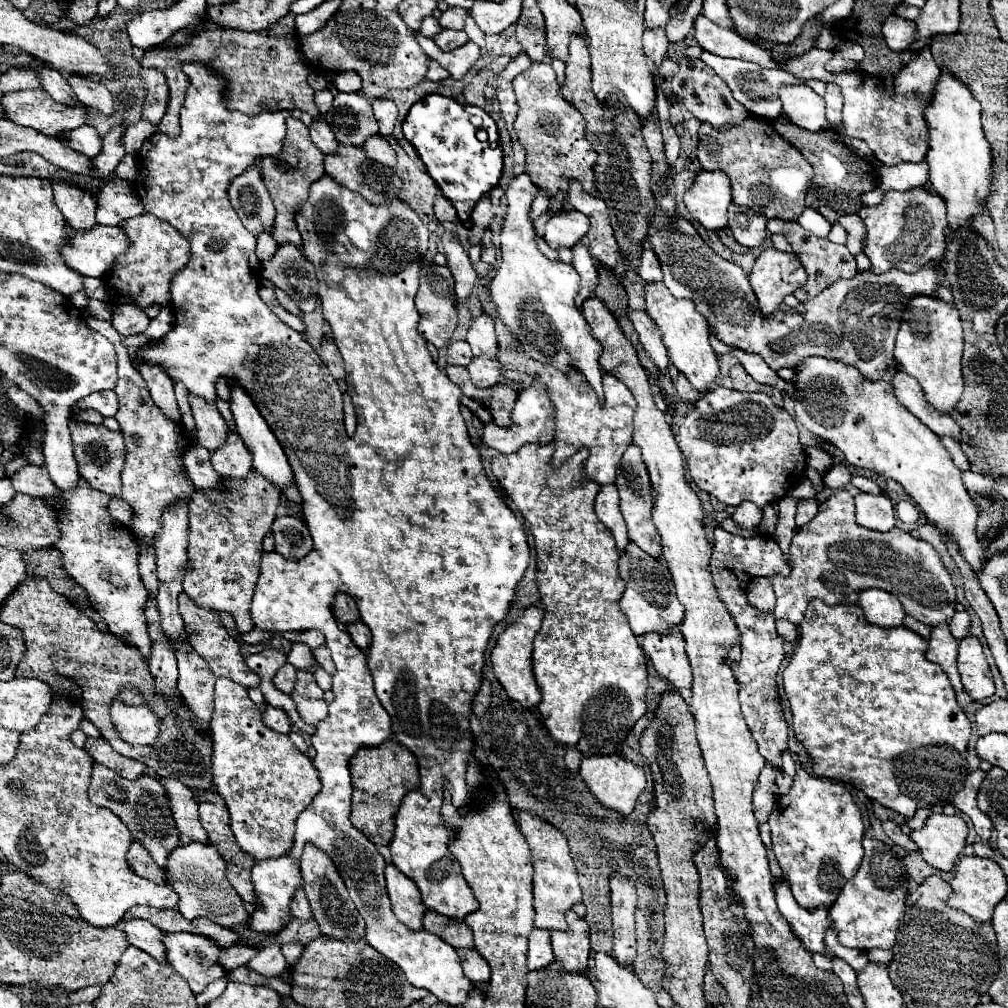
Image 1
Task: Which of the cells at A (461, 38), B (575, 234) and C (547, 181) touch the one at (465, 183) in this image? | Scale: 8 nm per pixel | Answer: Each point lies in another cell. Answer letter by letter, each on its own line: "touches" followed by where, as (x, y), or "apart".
A: apart
B: apart
C: apart

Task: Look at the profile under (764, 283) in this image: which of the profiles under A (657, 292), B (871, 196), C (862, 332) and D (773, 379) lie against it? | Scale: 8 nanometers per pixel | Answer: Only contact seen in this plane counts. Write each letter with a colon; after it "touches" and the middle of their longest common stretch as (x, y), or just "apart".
A: apart
B: apart
C: touches (764, 315)
D: apart

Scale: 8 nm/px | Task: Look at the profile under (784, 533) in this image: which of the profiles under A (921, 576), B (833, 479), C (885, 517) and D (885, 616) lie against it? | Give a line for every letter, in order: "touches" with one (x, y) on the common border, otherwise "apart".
A: touches (791, 540)
B: apart
C: apart
D: apart

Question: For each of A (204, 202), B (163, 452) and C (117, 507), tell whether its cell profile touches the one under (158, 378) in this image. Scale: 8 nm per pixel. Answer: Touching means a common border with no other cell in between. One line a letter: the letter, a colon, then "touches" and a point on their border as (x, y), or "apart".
A: touches (157, 367)
B: touches (152, 397)
C: apart

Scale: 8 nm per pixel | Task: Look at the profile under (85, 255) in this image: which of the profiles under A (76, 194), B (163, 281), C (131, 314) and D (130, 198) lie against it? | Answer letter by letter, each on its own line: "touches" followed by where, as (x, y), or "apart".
A: touches (85, 230)
B: touches (121, 254)
C: apart
D: touches (109, 225)

